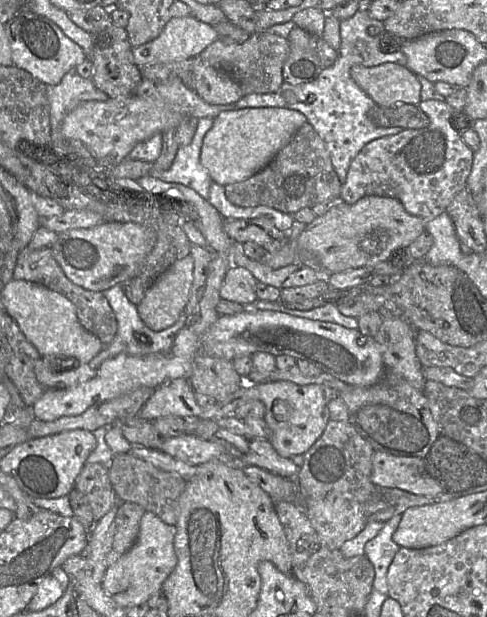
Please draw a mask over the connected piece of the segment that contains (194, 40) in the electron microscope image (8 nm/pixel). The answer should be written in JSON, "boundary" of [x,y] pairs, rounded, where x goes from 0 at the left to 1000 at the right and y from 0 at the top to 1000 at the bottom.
{"boundary":[[[400,26],[357,28],[320,63],[271,78],[275,100],[290,113],[304,105],[394,94],[448,62],[437,42]]]}

